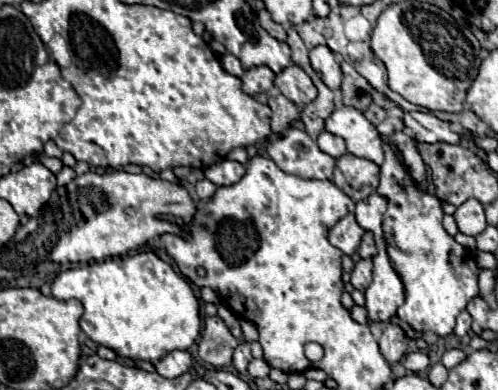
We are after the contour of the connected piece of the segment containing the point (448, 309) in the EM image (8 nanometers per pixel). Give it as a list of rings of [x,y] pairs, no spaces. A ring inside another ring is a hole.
[[[384,145],[384,153],[386,153],[386,159],[380,167],[380,185],[378,185],[378,193],[388,199],[388,211],[384,215],[384,235],[386,235],[388,255],[392,259],[392,265],[396,267],[396,271],[402,277],[402,283],[406,287],[406,301],[404,301],[404,305],[398,307],[398,317],[402,321],[406,321],[418,333],[434,331],[436,335],[446,337],[454,331],[458,313],[462,309],[466,309],[468,301],[478,295],[480,269],[474,261],[474,255],[468,253],[462,245],[458,245],[454,241],[454,237],[450,237],[444,231],[444,227],[442,227],[444,213],[442,213],[438,197],[428,195],[416,187],[408,169],[396,159],[394,151],[388,145]]]

